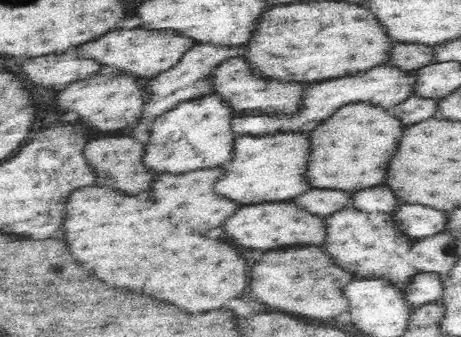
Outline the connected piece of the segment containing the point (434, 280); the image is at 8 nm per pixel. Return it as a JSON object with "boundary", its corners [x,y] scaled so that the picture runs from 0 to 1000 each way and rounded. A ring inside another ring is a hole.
{"boundary":[[[902,810],[870,864],[879,902],[892,914],[948,896],[959,869],[957,816]]]}

